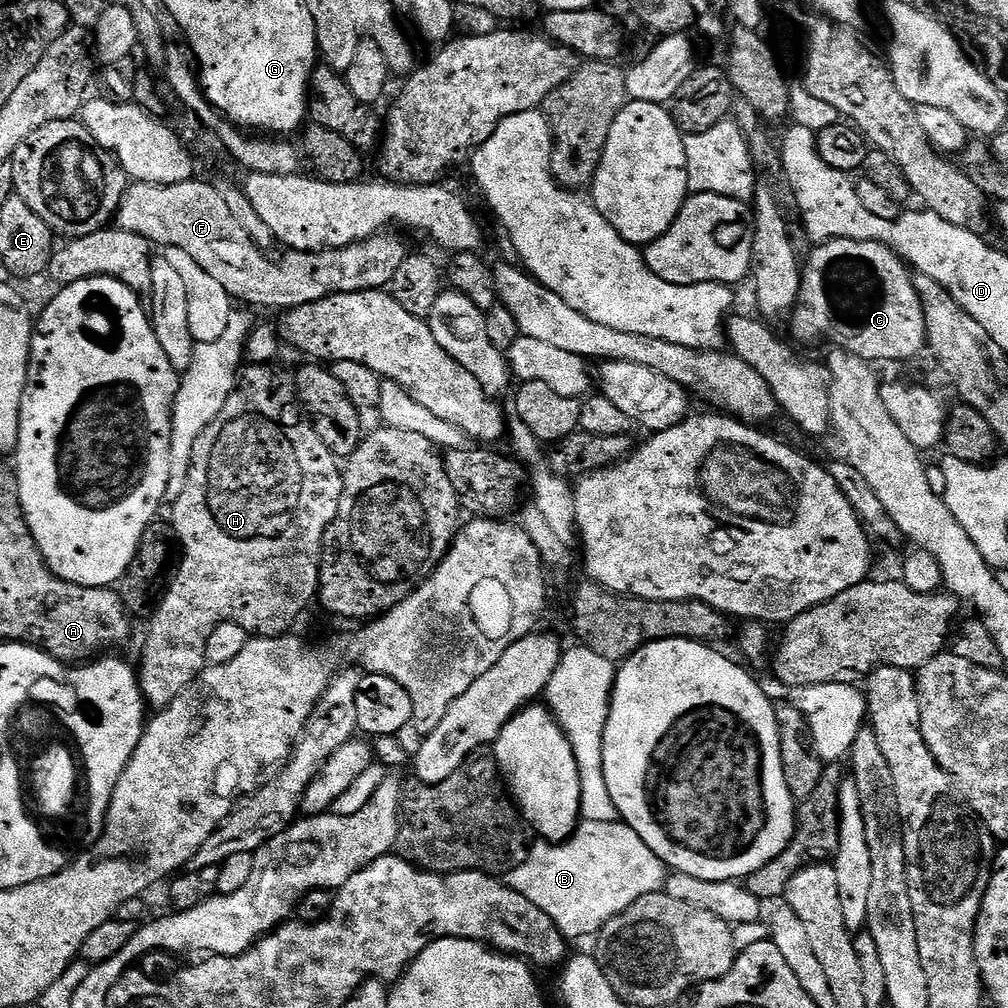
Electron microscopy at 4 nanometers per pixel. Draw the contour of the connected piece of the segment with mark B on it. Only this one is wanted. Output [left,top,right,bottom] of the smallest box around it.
[504,820,667,940]

